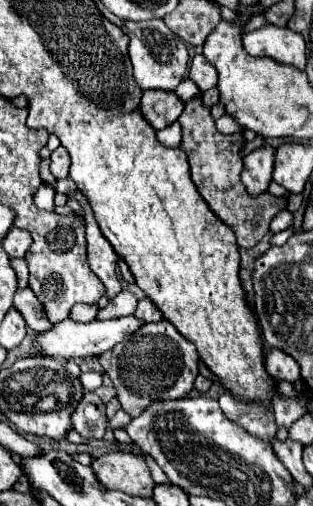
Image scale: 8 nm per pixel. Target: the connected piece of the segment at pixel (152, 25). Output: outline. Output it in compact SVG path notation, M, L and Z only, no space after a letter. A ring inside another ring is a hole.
M149 19L149 21L125 21L121 27L125 35L129 35L129 59L133 63L135 81L141 89L165 89L173 91L181 79L185 77L189 55L185 43L173 35L173 31L165 25L163 19Z

